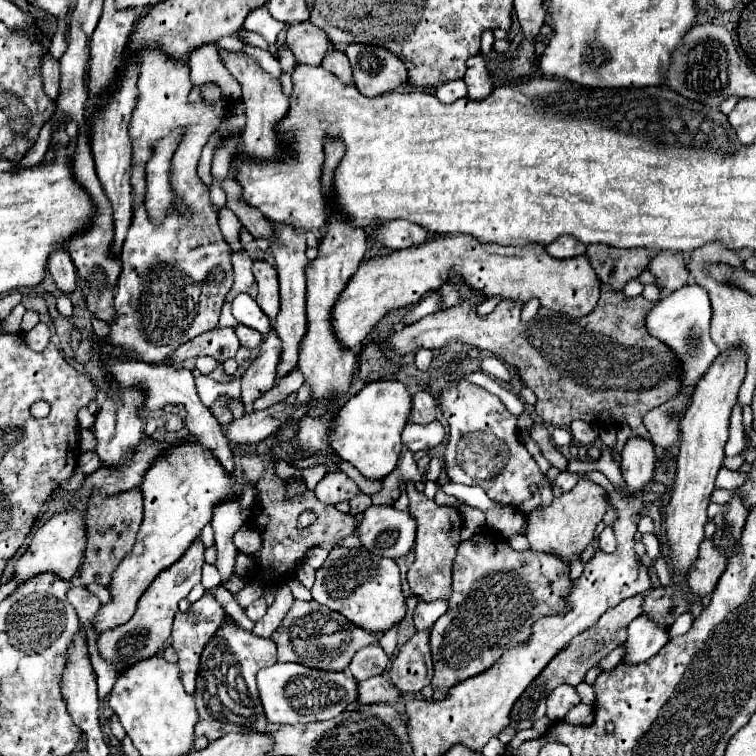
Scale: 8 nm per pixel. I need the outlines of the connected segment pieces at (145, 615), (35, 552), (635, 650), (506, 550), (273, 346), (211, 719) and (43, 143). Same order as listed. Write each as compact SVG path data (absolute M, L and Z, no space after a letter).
M198 538L192 544L192 548L188 548L176 564L172 564L168 570L162 570L156 576L156 580L140 596L136 612L126 624L104 630L104 632L98 634L96 648L98 648L100 656L104 660L112 662L116 666L118 674L122 674L126 668L130 668L138 660L146 660L146 658L156 656L164 648L164 644L170 636L170 630L172 630L172 618L178 612L178 602L182 598L186 598L188 592L200 582L200 570L202 570L202 564L204 564L204 550L206 548Z
M68 508L60 514L54 514L46 524L42 524L36 530L28 548L20 556L16 556L12 580L16 584L22 584L22 582L26 582L38 574L50 572L50 574L62 578L64 582L70 582L72 576L76 574L80 562L82 562L84 546L86 546L86 532L84 532L82 514L78 512L78 508Z
M638 616L636 620L632 620L626 632L628 636L626 636L626 642L622 644L624 646L622 660L632 664L640 664L652 658L668 642L668 632L662 626L648 620L646 616Z
M482 528L468 542L462 542L452 570L452 594L448 598L450 608L430 630L430 650L434 656L434 678L430 686L434 688L434 698L444 698L452 686L490 668L506 648L528 640L530 626L538 618L560 612L562 604L566 604L566 592L570 592L568 572L566 564L552 554L530 550L514 552L492 528Z
M270 328L264 342L260 344L258 358L242 374L242 396L240 396L240 400L246 406L246 414L252 412L252 402L274 386L280 354L282 354L282 340L274 332L274 328Z
M224 620L200 656L200 670L196 676L194 692L196 708L200 714L196 734L206 736L208 740L216 740L228 732L266 730L268 722L258 700L256 672L272 664L276 664L276 644L272 638L258 638L238 624Z
M48 122L48 124L44 124L44 128L40 130L40 136L38 136L38 140L36 140L36 144L32 146L32 150L18 162L18 166L20 168L26 168L26 166L34 166L34 164L38 164L42 158L44 158L44 152L48 150L48 144L50 144L50 134L52 134L52 128L54 128L54 124L52 122Z

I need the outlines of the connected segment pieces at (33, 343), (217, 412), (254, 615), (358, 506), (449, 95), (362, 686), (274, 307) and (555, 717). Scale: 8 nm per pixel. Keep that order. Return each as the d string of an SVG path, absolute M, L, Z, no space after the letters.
M38 322L30 332L22 332L22 340L26 340L26 344L38 352L38 350L44 350L50 342L50 330L44 322Z
M224 398L216 400L216 402L214 402L214 406L212 406L210 410L214 412L214 416L218 418L218 422L220 422L220 424L228 424L228 418L230 418L230 420L234 420L234 416L230 414L230 410L224 406Z
M264 598L254 600L254 602L246 608L246 616L248 616L252 622L260 620L264 614L266 614L266 602L264 602Z
M356 494L352 500L350 500L350 514L360 514L360 512L364 512L368 506L370 506L372 502L370 502L370 496L368 494Z
M448 80L434 88L434 94L440 102L454 102L462 96L466 96L466 84L462 80Z
M372 676L368 680L358 682L358 704L374 704L374 702L396 702L400 700L398 688L384 680L384 676Z
M260 260L254 262L252 272L254 272L254 278L258 282L256 302L268 318L274 318L278 314L278 278L276 278L276 272L268 262L260 262Z
M562 684L562 686L554 688L554 690L548 694L548 700L546 700L548 714L546 714L546 716L548 716L552 722L558 722L558 720L562 720L562 718L566 716L566 712L568 712L572 706L576 706L576 704L580 704L580 698L578 698L578 694L576 694L576 688Z

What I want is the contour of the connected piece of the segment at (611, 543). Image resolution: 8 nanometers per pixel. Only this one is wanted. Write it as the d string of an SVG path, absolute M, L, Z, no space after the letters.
M610 526L604 528L600 534L600 550L602 552L614 552L616 550L616 540L614 540L614 530Z

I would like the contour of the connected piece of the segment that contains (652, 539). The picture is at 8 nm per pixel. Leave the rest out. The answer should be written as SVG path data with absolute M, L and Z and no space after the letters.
M645 533L642 535L642 542L645 545L646 553L652 560L656 560L660 552L658 538L653 533Z

